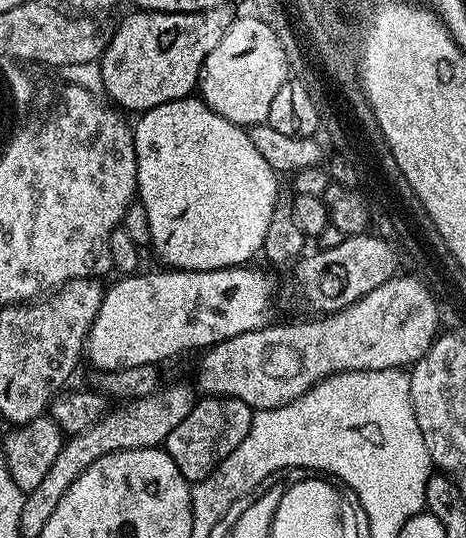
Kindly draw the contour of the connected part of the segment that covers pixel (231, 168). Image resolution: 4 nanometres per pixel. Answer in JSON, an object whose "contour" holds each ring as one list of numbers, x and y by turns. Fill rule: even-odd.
{"contour":[[197,96,185,97,182,101,164,103,160,107,152,107,141,114,137,122,133,122,134,146,136,147,136,159,138,160,138,197,140,203,147,211,147,219,150,223,150,240,153,247,158,248,158,253,167,261,167,266,175,269,229,269,231,267,242,267,254,256,260,253,268,235,269,223,272,221,274,209,280,202,278,196,279,174,267,163,264,155,252,143,249,132,243,126,233,125,228,119,224,119,216,112,206,106,206,102]]}

